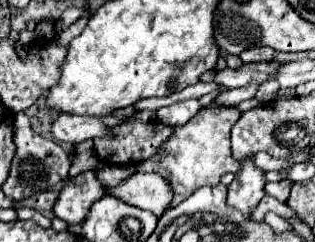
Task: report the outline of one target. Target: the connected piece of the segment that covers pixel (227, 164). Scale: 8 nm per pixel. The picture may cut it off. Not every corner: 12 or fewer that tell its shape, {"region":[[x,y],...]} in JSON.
{"region":[[204,106],[174,128],[160,158],[178,206],[236,174],[230,130],[238,106]]}

